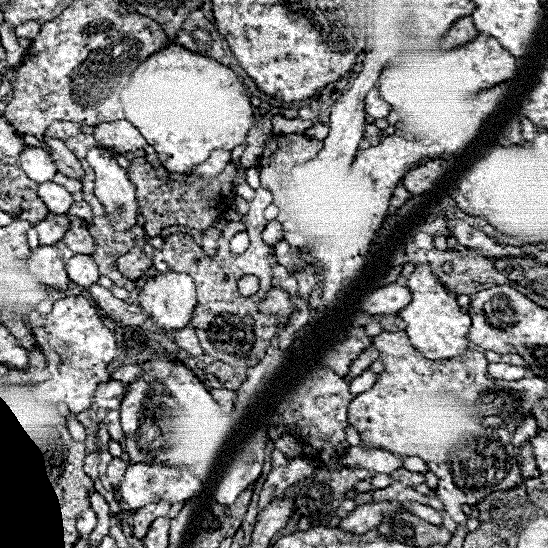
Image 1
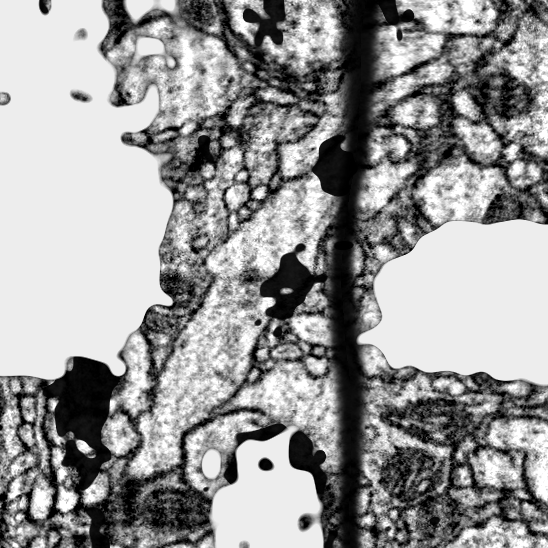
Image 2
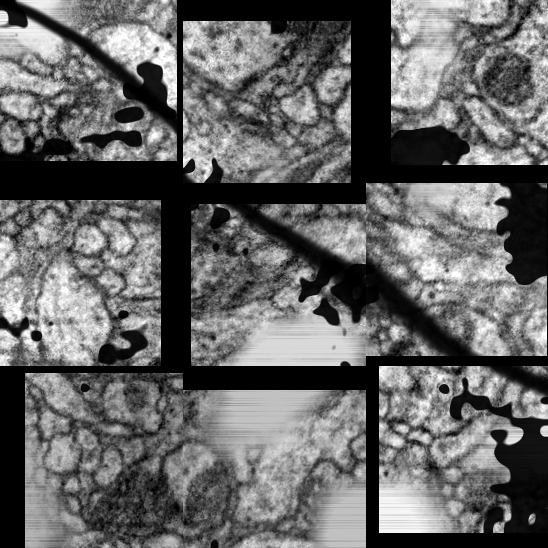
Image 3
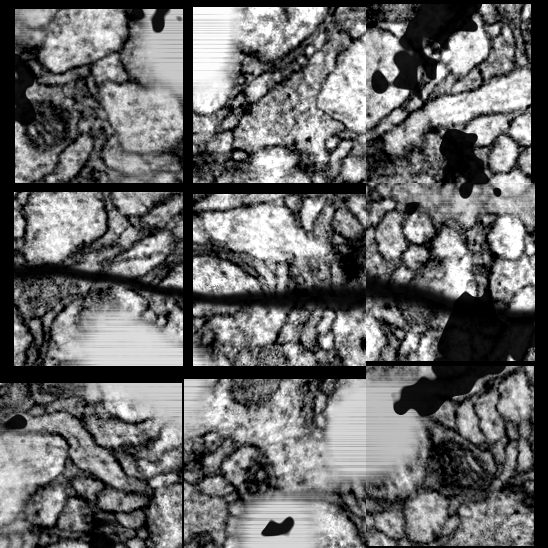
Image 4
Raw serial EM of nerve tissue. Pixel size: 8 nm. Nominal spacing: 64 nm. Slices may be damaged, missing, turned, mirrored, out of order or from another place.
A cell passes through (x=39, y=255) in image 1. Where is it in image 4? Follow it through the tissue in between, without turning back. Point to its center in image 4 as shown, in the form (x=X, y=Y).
(x=505, y=240)

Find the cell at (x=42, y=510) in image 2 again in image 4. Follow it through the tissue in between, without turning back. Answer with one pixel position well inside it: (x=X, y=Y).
(x=514, y=393)

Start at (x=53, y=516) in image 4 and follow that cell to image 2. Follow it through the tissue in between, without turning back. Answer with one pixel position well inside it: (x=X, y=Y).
(x=495, y=470)

